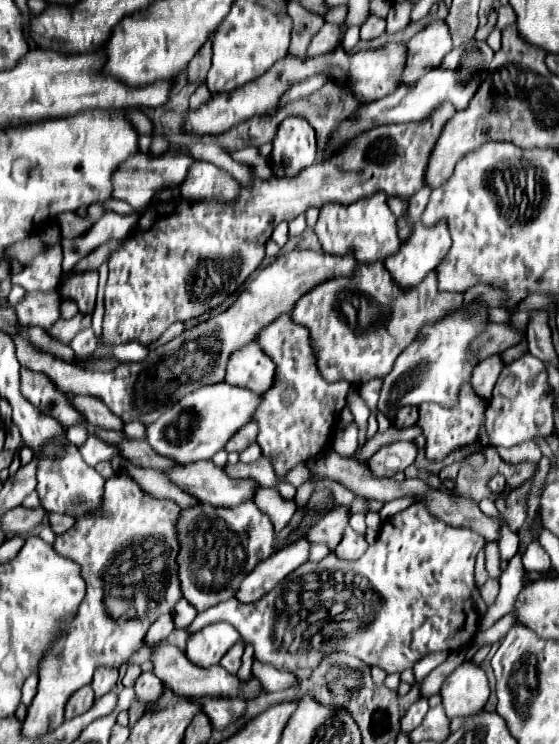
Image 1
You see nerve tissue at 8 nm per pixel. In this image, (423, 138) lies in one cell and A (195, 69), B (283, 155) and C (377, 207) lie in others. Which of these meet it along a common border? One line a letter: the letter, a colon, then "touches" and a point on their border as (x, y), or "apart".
A: apart
B: touches (299, 171)
C: touches (357, 200)

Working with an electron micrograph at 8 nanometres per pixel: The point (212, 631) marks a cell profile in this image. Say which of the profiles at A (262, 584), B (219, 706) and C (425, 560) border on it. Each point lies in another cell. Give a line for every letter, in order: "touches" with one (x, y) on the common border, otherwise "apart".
A: apart
B: apart
C: touches (217, 622)

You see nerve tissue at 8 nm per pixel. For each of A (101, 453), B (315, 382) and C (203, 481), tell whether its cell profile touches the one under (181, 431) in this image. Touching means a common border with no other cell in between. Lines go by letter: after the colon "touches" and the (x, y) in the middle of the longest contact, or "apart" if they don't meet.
A: apart
B: touches (258, 407)
C: touches (195, 461)

